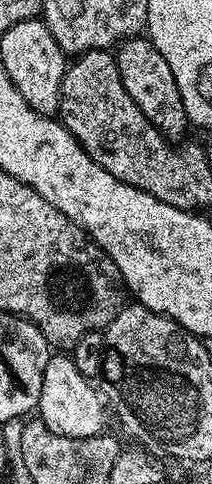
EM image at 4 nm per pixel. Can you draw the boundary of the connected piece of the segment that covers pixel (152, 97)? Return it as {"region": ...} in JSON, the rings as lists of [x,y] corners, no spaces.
{"region":[[[139,34],[123,40],[113,53],[116,66],[120,70],[120,82],[124,82],[124,90],[128,90],[128,98],[140,106],[144,118],[152,122],[162,131],[163,136],[171,142],[178,142],[188,129],[186,111],[180,90],[176,86],[176,78],[172,78],[172,69],[164,62],[164,54],[156,50],[156,46],[145,35]]]}

